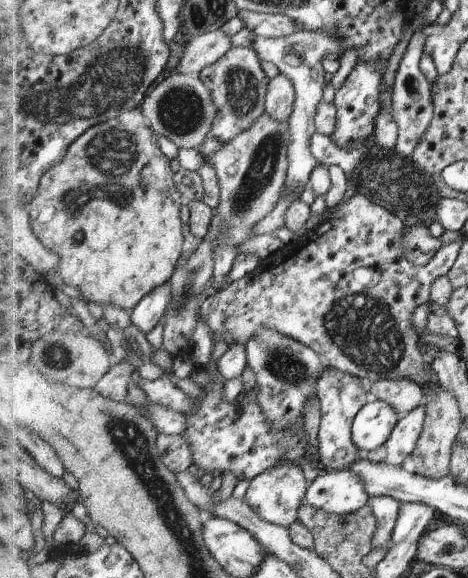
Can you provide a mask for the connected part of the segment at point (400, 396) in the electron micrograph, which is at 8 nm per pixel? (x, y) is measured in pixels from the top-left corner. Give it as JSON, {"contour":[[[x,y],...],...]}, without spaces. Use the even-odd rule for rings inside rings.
{"contour":[[[384,379],[368,384],[368,390],[378,401],[391,403],[399,416],[410,413],[424,401],[423,387],[410,380]]]}

